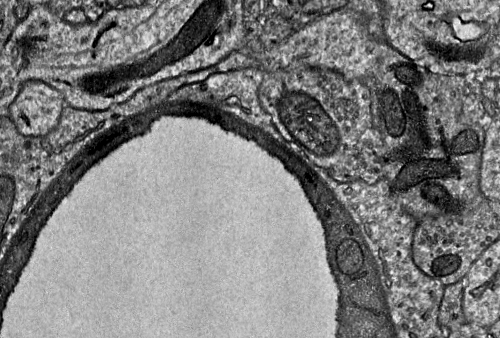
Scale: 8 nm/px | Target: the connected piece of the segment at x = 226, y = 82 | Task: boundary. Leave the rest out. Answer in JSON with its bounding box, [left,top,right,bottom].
[166,67,288,147]

